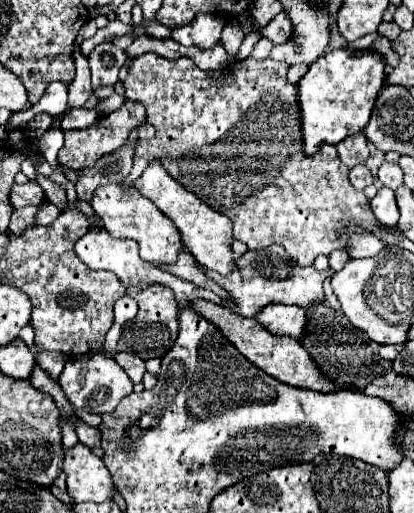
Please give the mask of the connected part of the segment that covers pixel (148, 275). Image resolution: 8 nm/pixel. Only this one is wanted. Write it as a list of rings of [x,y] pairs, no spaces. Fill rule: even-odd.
[[[90,227],[90,231],[76,241],[76,255],[90,267],[90,269],[108,269],[112,273],[118,275],[118,279],[124,283],[124,285],[148,285],[148,283],[162,283],[166,287],[170,287],[174,293],[176,293],[176,301],[180,305],[186,305],[188,301],[192,299],[208,299],[212,303],[222,303],[222,299],[210,291],[210,289],[202,289],[202,287],[196,287],[192,285],[190,281],[184,281],[172,273],[166,273],[166,271],[160,271],[156,265],[148,265],[146,261],[140,259],[138,255],[138,245],[136,241],[132,239],[116,239],[112,237],[108,231],[104,231],[102,227]]]

